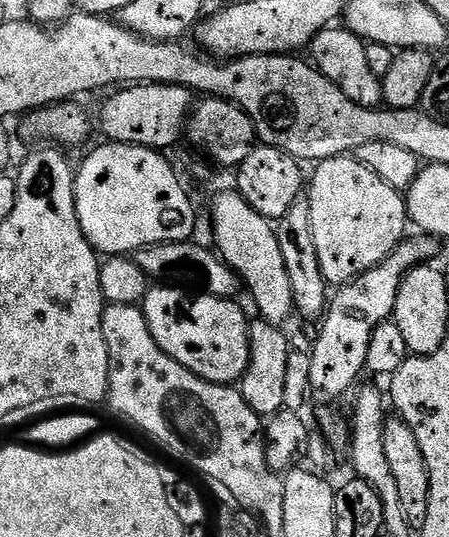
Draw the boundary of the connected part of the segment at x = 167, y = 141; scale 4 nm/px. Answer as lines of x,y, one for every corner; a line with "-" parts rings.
178,84
125,86
109,95
113,94
114,96
106,98
105,105
101,108
101,132
105,135
104,139
118,144
134,144
135,146
156,148
158,150
166,150
165,148
171,147
180,136
182,139
187,128
189,113
195,103
194,93

